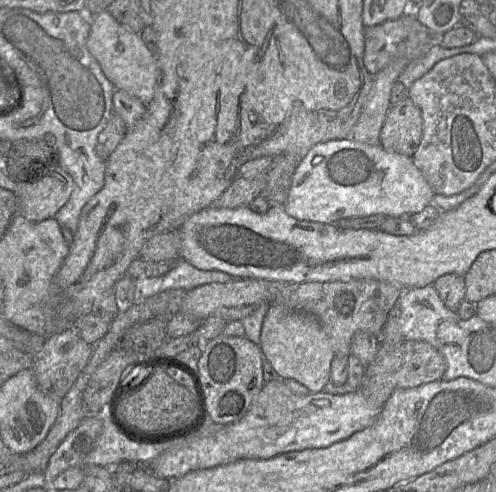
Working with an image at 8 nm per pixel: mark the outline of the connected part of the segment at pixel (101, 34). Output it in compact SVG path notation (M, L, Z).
M102 11L89 18L91 19L87 42L89 52L117 90L137 97L147 106L153 99L159 78L156 56L146 47L138 33L119 23L108 11Z

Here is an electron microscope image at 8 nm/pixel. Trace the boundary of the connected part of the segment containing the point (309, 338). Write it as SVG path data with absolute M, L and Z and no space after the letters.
M271 304L263 320L259 347L282 379L296 380L310 393L323 392L330 381L331 362L335 355L320 322L310 314Z

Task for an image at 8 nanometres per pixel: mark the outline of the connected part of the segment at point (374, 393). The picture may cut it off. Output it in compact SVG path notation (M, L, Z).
M403 340L396 346L380 345L373 362L366 366L359 391L368 404L382 408L398 388L416 388L440 380L446 370L446 360L431 344L422 340Z

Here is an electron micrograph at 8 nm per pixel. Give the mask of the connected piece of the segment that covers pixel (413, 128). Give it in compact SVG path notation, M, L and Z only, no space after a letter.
M410 98L390 106L379 134L379 145L387 151L412 157L423 133L421 111Z

